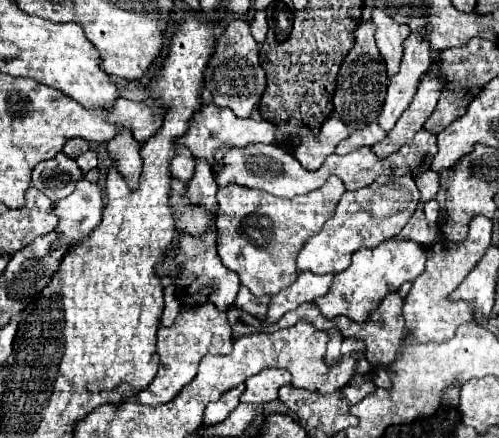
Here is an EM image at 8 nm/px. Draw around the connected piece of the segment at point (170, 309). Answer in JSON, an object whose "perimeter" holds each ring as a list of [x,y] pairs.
{"perimeter":[[[165,285],[163,295],[165,295],[165,309],[163,309],[163,315],[161,315],[161,325],[169,327],[169,325],[173,325],[175,317],[181,311],[181,301],[179,301],[173,285]]]}

